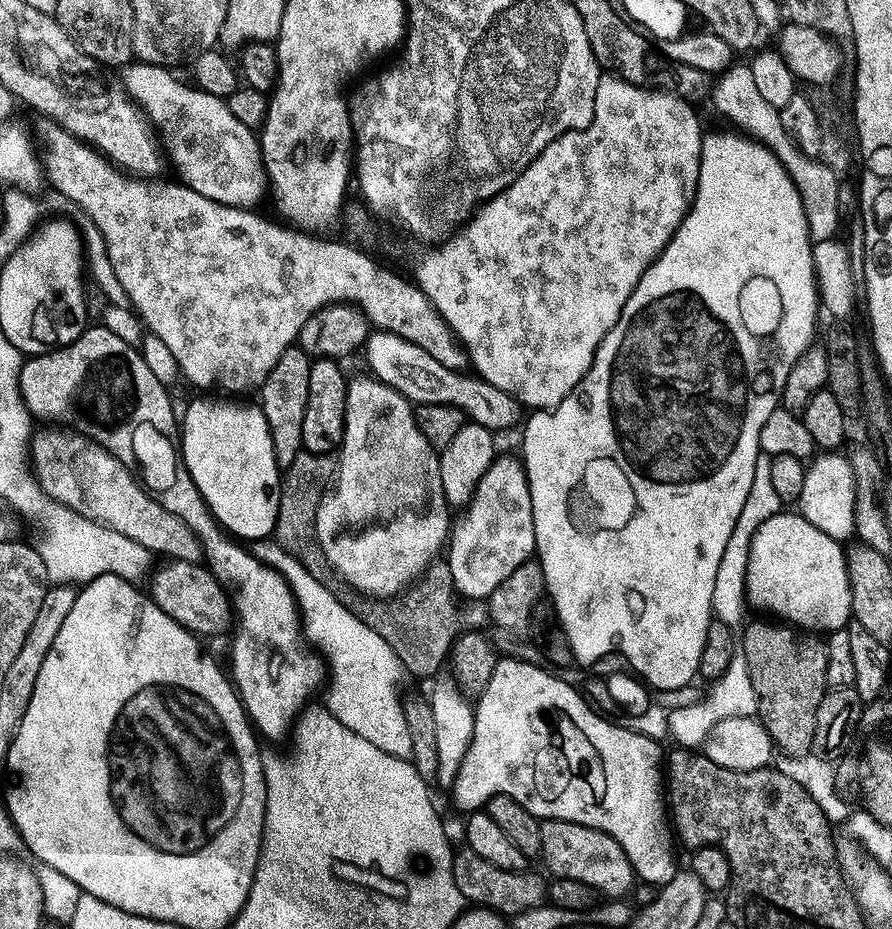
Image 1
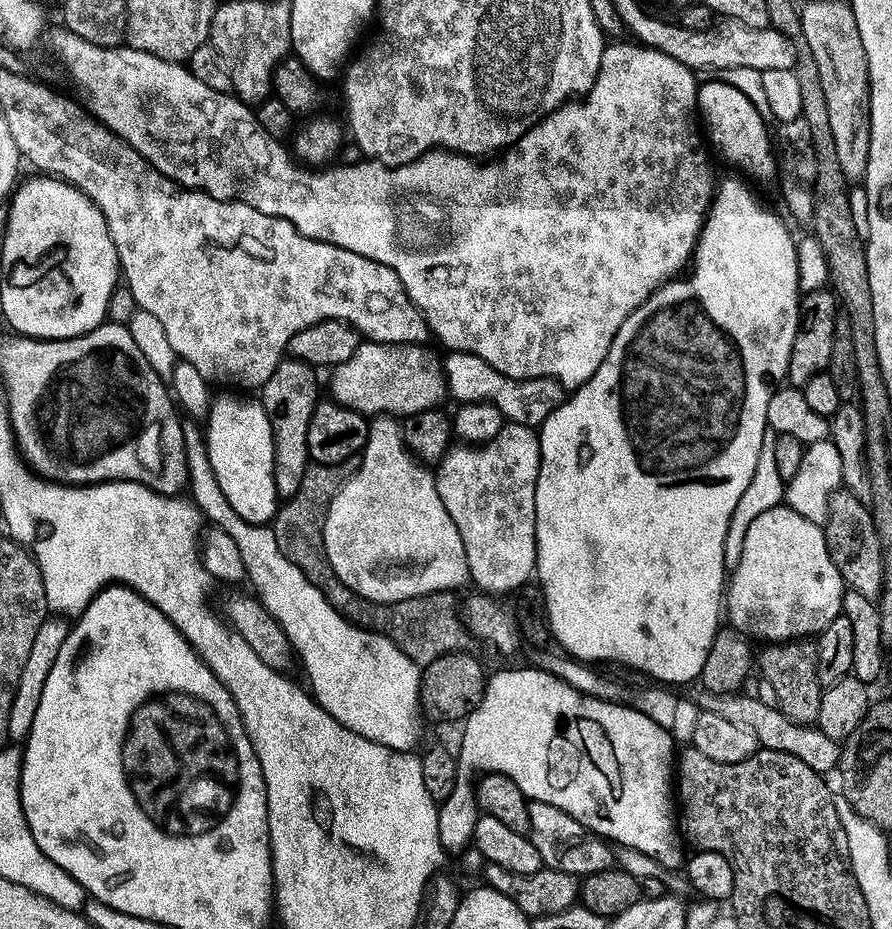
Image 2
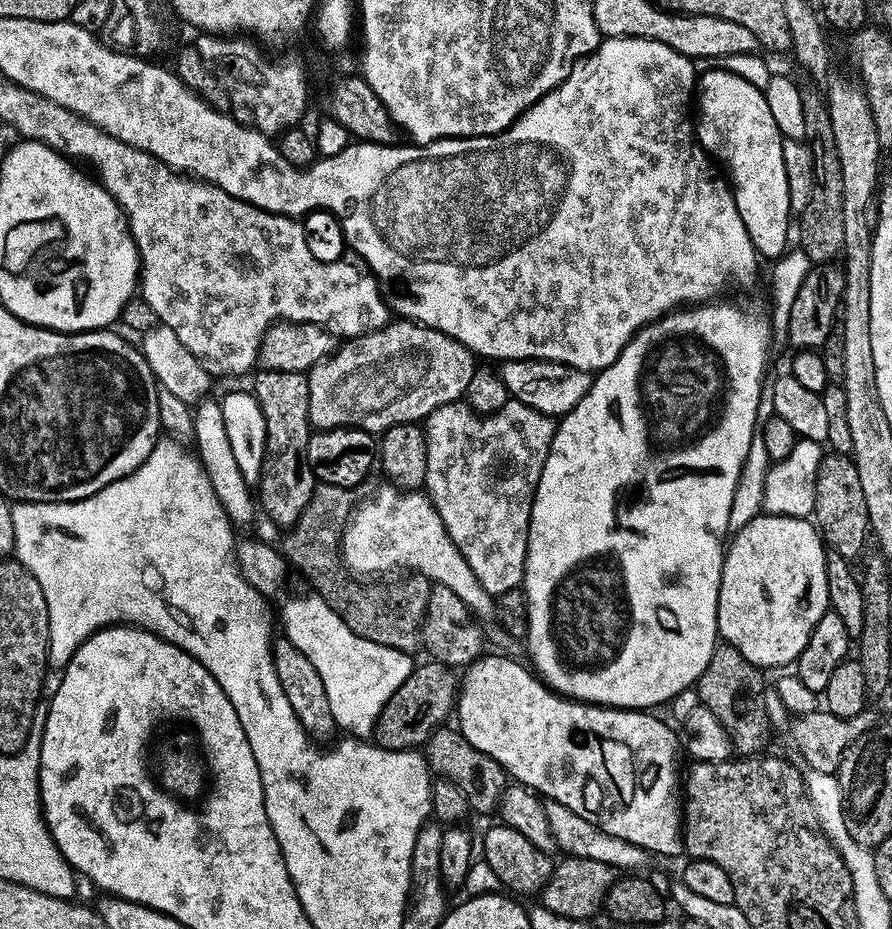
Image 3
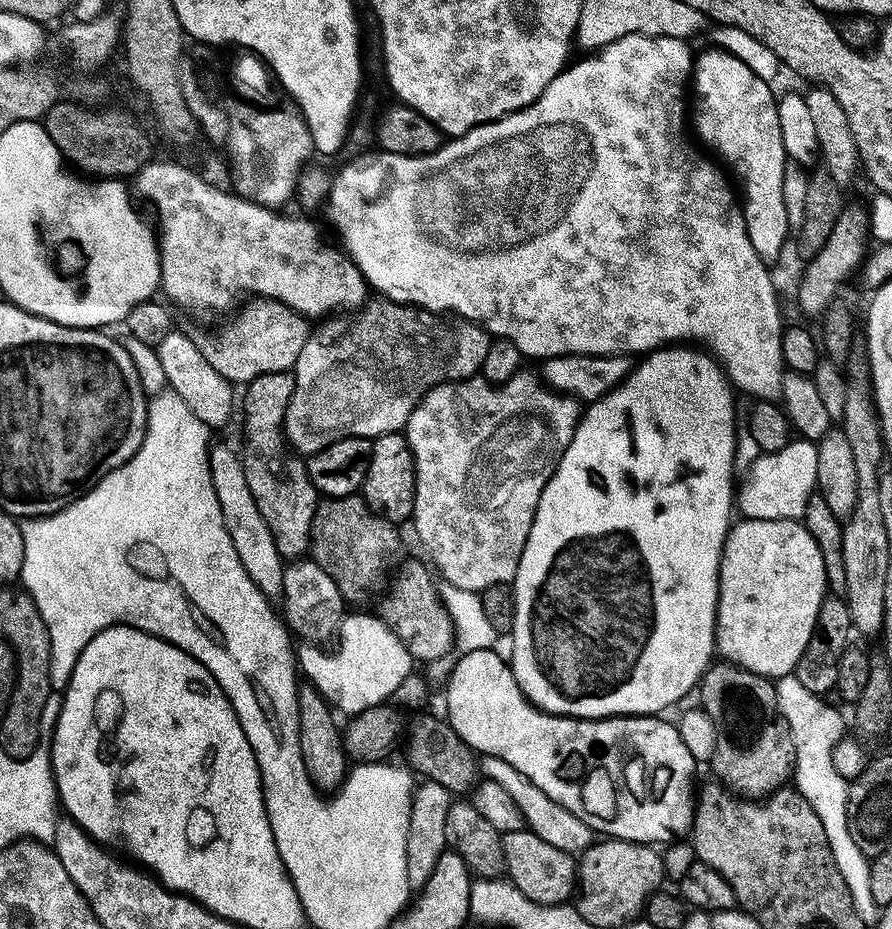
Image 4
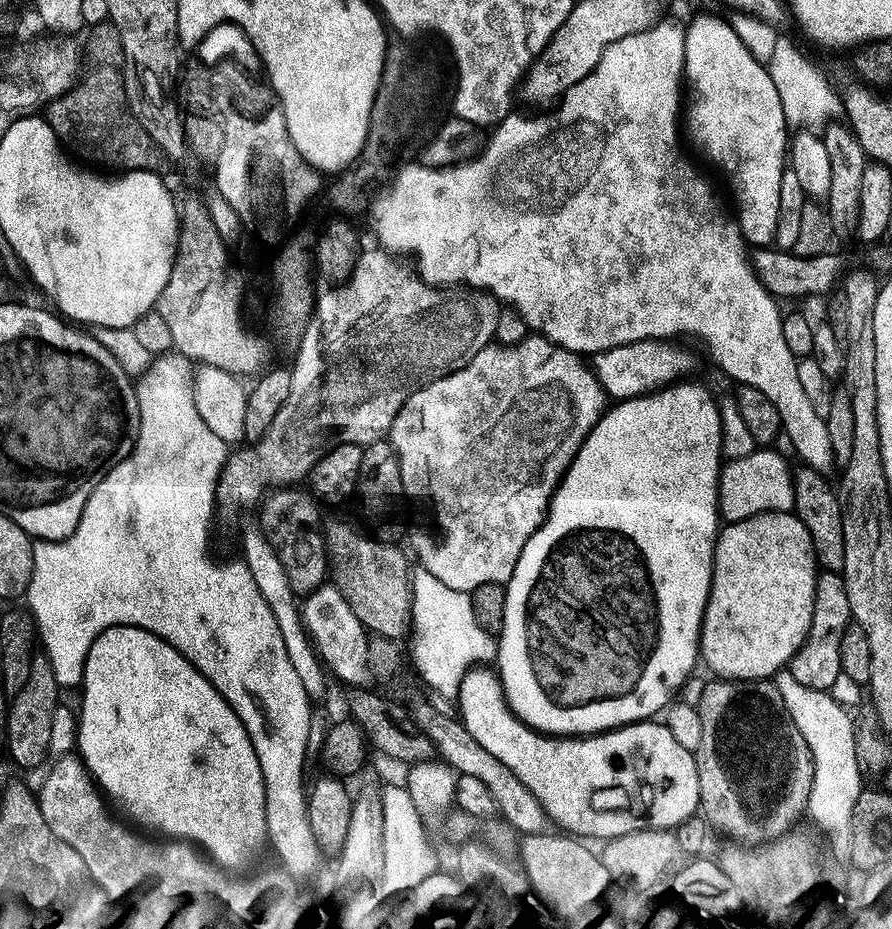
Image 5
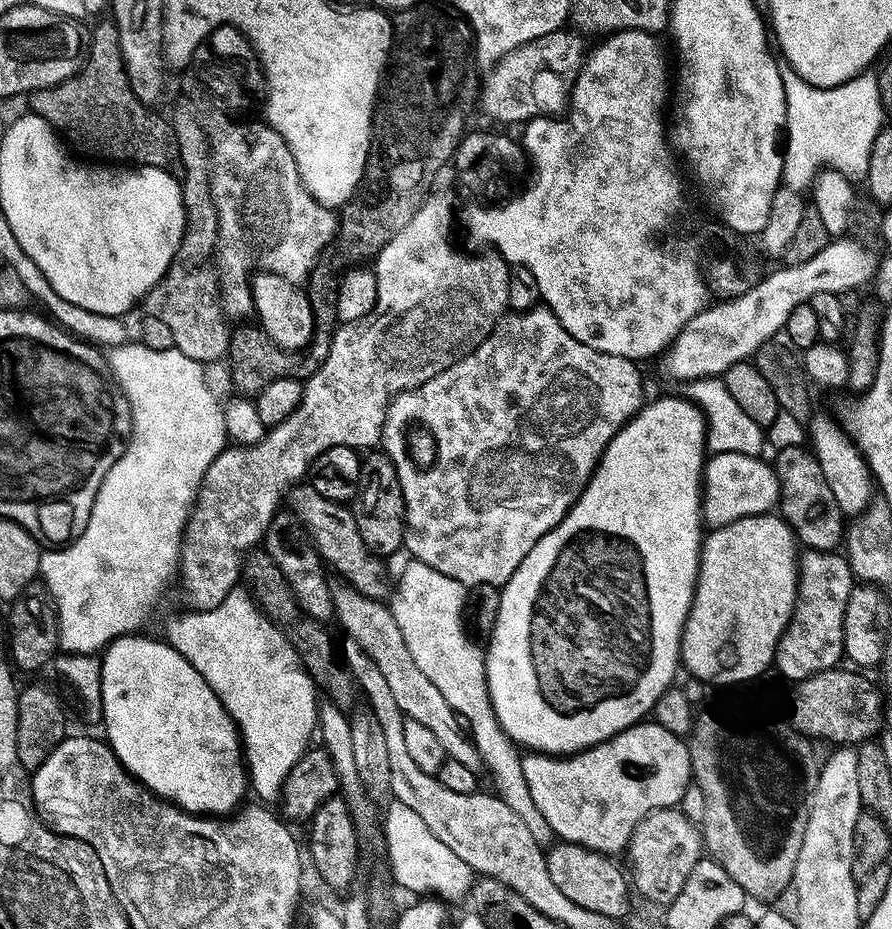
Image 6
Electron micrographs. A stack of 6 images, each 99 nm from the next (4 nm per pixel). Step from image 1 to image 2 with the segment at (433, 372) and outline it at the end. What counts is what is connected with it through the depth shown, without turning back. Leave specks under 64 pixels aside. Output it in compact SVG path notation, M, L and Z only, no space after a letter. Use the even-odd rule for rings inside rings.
M451 351L443 359L442 367L444 370L445 387L450 396L454 396L457 403L465 402L482 402L489 401L499 408L503 419L509 423L526 425L528 427L539 427L544 423L545 418L552 413L553 409L557 407L566 396L566 390L562 384L557 380L544 377L542 379L524 379L516 380L510 379L508 376L503 375L500 371L496 371L488 363L484 362L482 358L477 355L470 354L469 352L453 352Z

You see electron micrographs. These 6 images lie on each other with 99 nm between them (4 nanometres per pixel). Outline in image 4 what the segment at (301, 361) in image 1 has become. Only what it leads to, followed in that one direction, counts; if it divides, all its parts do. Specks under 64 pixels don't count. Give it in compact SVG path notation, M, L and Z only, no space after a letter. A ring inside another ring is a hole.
M292 372L262 374L246 385L244 392L244 452L242 463L246 474L246 483L254 496L254 503L270 530L271 537L278 548L278 554L291 562L303 557L312 547L312 523L318 503L316 487L310 482L305 461L288 447L284 439L284 415L286 406L294 394L295 375Z

